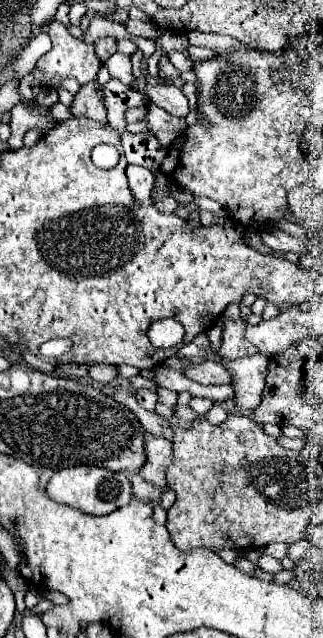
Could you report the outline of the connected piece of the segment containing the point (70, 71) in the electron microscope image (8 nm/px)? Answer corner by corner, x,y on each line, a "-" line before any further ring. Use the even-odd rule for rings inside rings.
50,22
52,50
38,60
38,68
46,72
54,82
72,76
80,84
96,80
100,70
100,60
96,58
94,46
74,40
62,22

